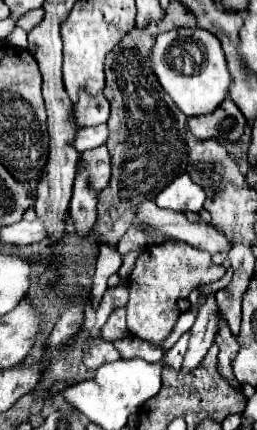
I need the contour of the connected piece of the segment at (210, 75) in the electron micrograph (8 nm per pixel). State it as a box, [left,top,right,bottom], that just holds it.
[152,29,232,117]

